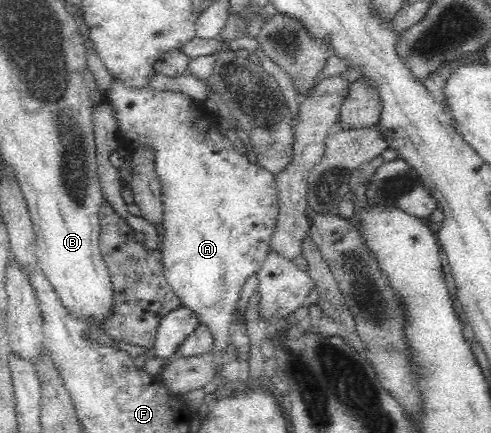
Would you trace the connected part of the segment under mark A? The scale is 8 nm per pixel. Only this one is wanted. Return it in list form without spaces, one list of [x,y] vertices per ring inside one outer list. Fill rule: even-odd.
[[[114,80],[111,88],[111,95],[106,96],[106,105],[109,105],[109,98],[113,100],[113,114],[115,114],[115,120],[119,127],[119,139],[130,146],[137,146],[139,143],[143,145],[149,145],[156,154],[156,172],[159,177],[159,183],[161,183],[162,194],[162,225],[165,227],[163,232],[163,270],[167,283],[171,286],[171,289],[177,293],[179,301],[182,306],[187,306],[194,312],[194,315],[199,317],[201,325],[208,326],[213,333],[213,350],[209,351],[224,351],[224,348],[229,344],[228,332],[229,327],[232,324],[233,314],[237,310],[238,300],[240,298],[240,292],[243,288],[243,284],[247,282],[249,276],[253,276],[261,268],[263,261],[267,258],[270,246],[269,241],[271,235],[276,229],[276,218],[278,215],[278,190],[276,187],[276,174],[272,174],[269,170],[266,170],[263,166],[253,164],[246,156],[237,153],[233,147],[233,143],[229,139],[228,134],[223,135],[219,131],[219,118],[213,120],[202,110],[200,102],[195,102],[189,96],[179,92],[169,91],[155,91],[151,89],[131,89],[125,87],[123,83],[119,83]]]

